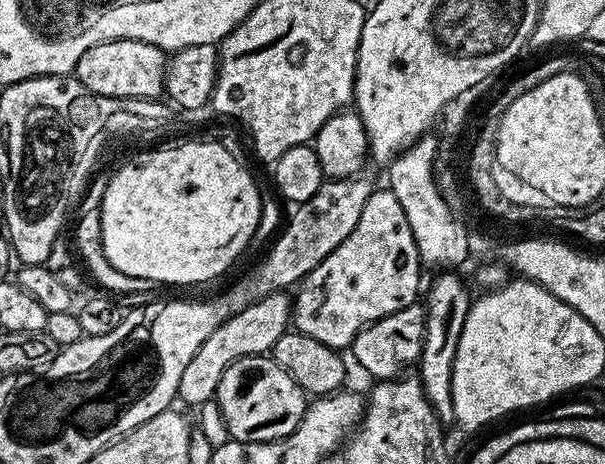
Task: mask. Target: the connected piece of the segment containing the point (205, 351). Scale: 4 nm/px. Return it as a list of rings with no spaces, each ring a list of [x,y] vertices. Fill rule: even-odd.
[[[278,291],[251,304],[242,312],[224,321],[204,340],[202,346],[198,348],[184,369],[177,397],[192,404],[194,408],[209,403],[217,393],[218,382],[226,367],[241,357],[267,355],[273,351],[277,339],[289,329],[291,320],[291,297],[285,291]]]

